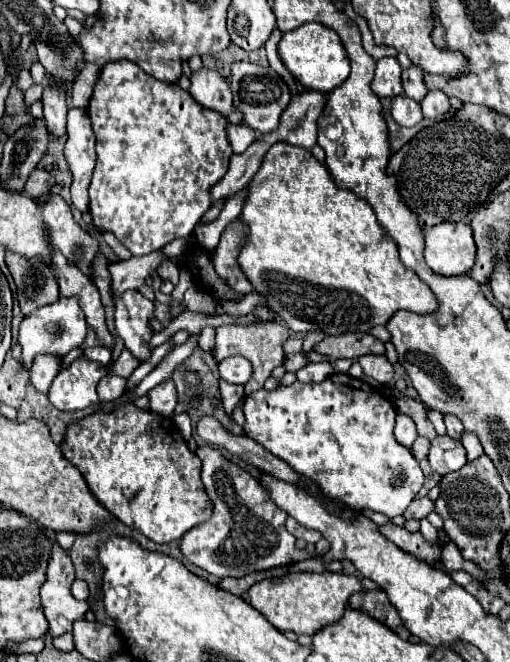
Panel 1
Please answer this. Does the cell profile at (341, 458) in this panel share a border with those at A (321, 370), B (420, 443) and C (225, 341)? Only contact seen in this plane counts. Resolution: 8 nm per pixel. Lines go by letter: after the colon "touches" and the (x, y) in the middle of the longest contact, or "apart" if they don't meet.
A: touches (315, 382)
B: touches (413, 455)
C: touches (252, 393)

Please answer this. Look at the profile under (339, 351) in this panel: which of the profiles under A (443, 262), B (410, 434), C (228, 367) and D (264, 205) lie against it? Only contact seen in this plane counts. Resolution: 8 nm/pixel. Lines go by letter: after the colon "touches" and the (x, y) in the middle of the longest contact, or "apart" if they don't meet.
A: apart
B: apart
C: apart
D: touches (347, 332)

